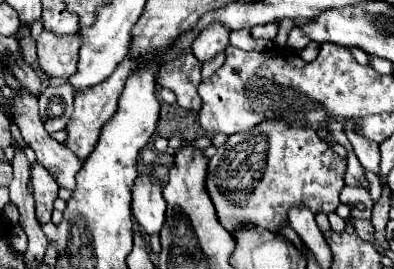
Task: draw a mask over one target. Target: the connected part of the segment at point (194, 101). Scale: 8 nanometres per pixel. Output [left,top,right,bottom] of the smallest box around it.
[157,49,202,111]

